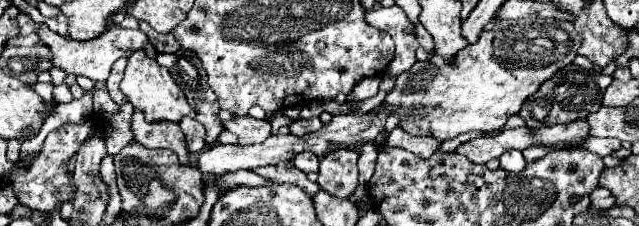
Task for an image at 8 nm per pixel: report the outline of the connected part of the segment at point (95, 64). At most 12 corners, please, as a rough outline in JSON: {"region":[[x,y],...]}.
{"region":[[111,26],[103,36],[77,42],[51,32],[39,38],[53,64],[101,84],[121,56],[155,46],[141,30]]}

